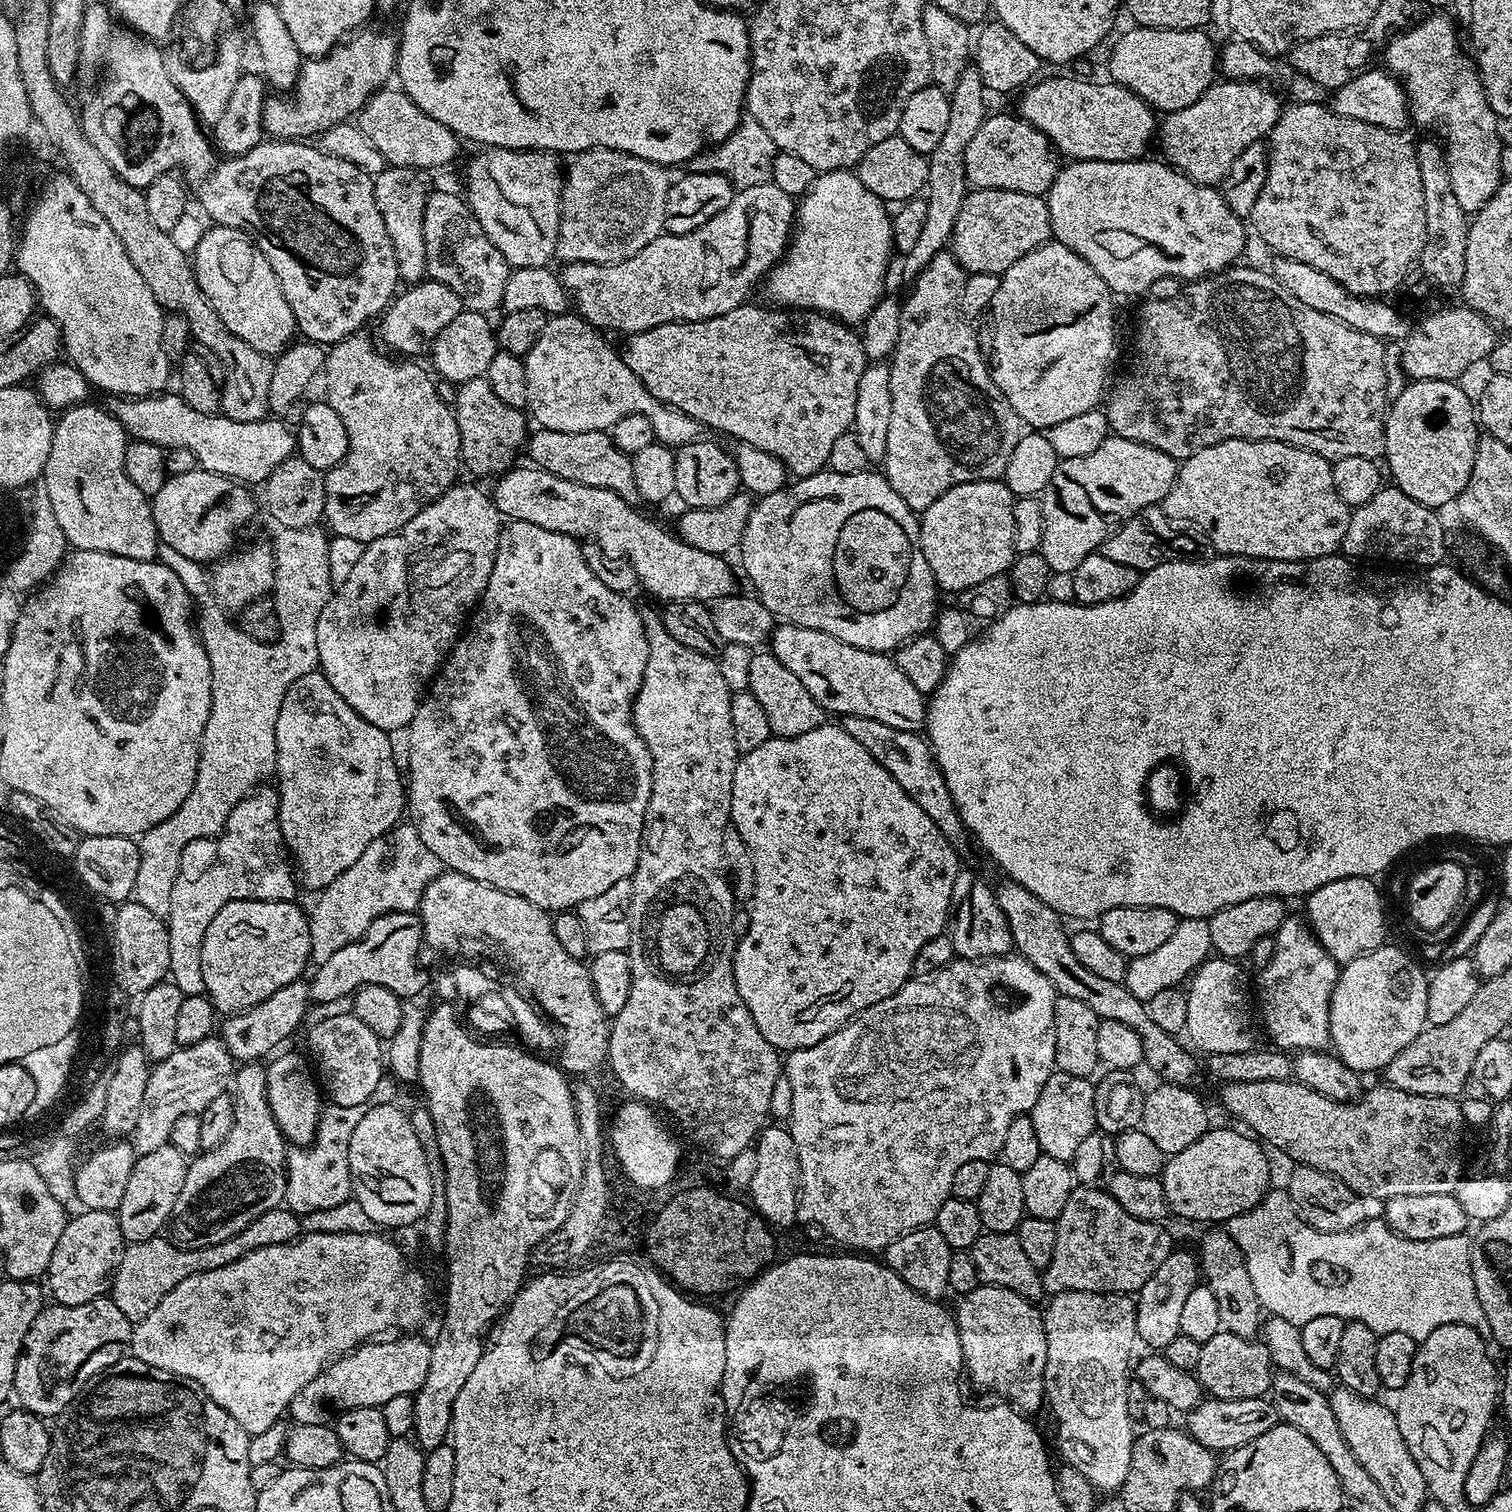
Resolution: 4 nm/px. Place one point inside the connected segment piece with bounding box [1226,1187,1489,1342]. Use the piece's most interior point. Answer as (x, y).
(1370, 1274)

